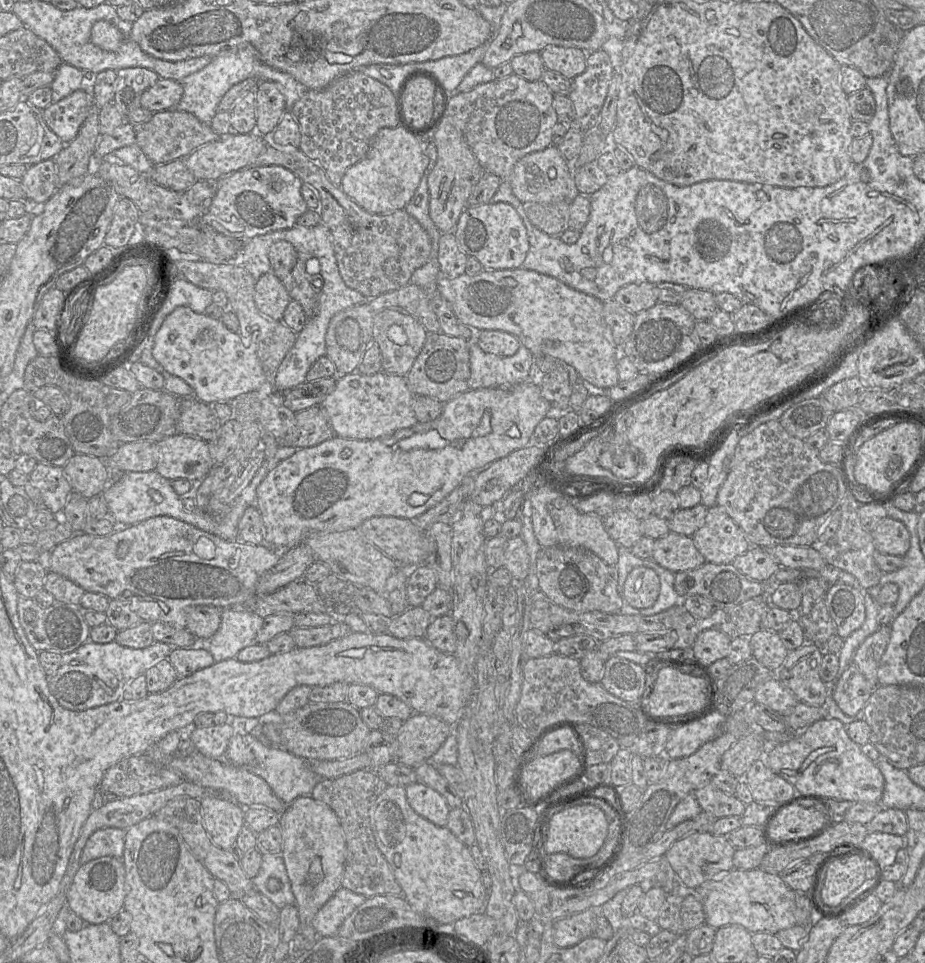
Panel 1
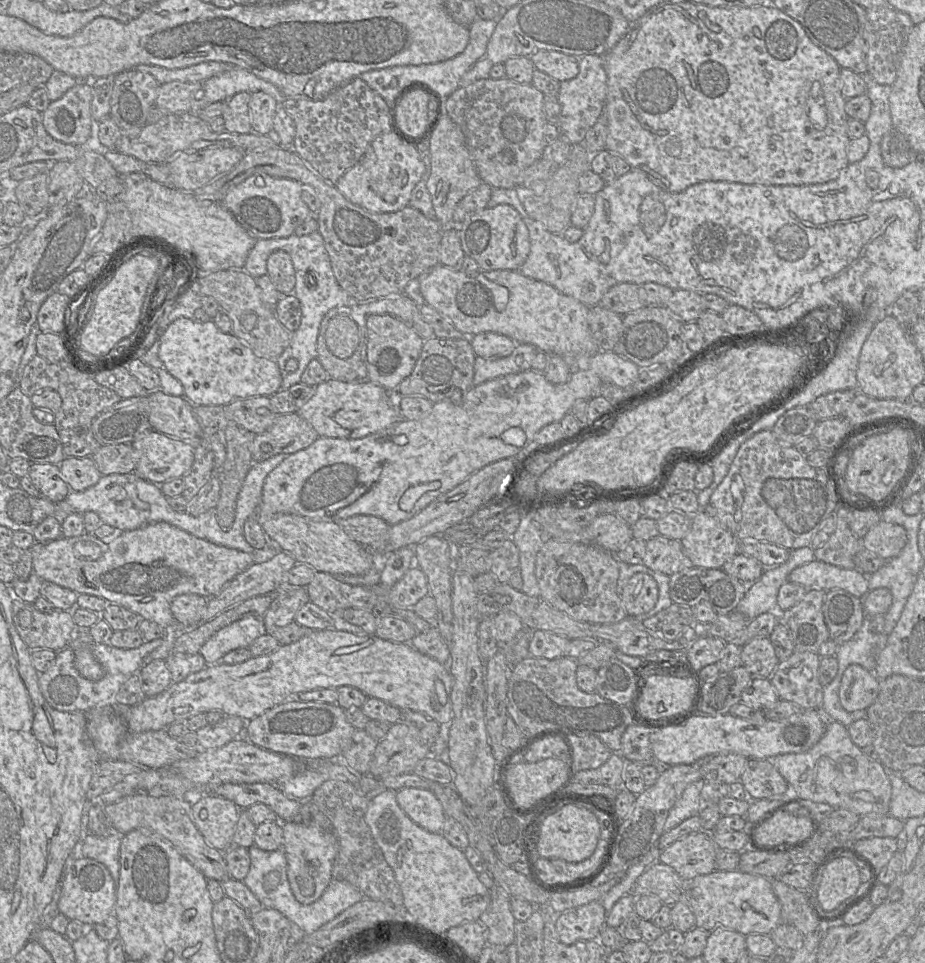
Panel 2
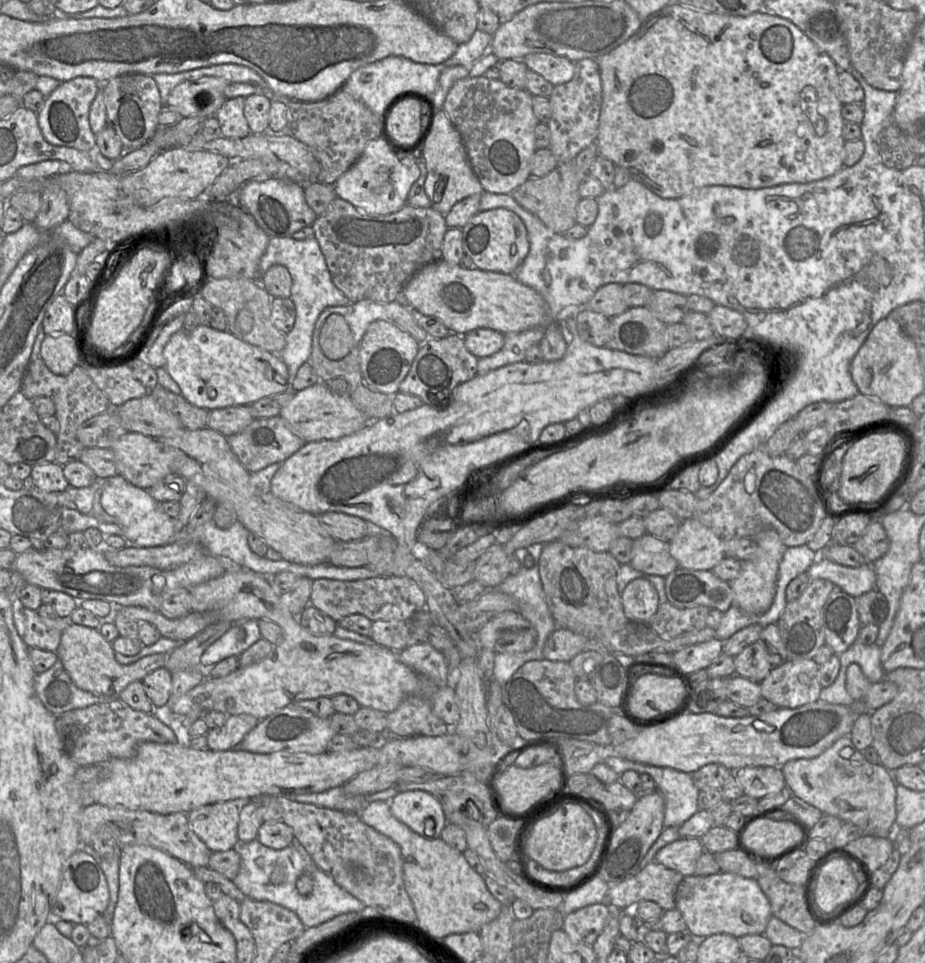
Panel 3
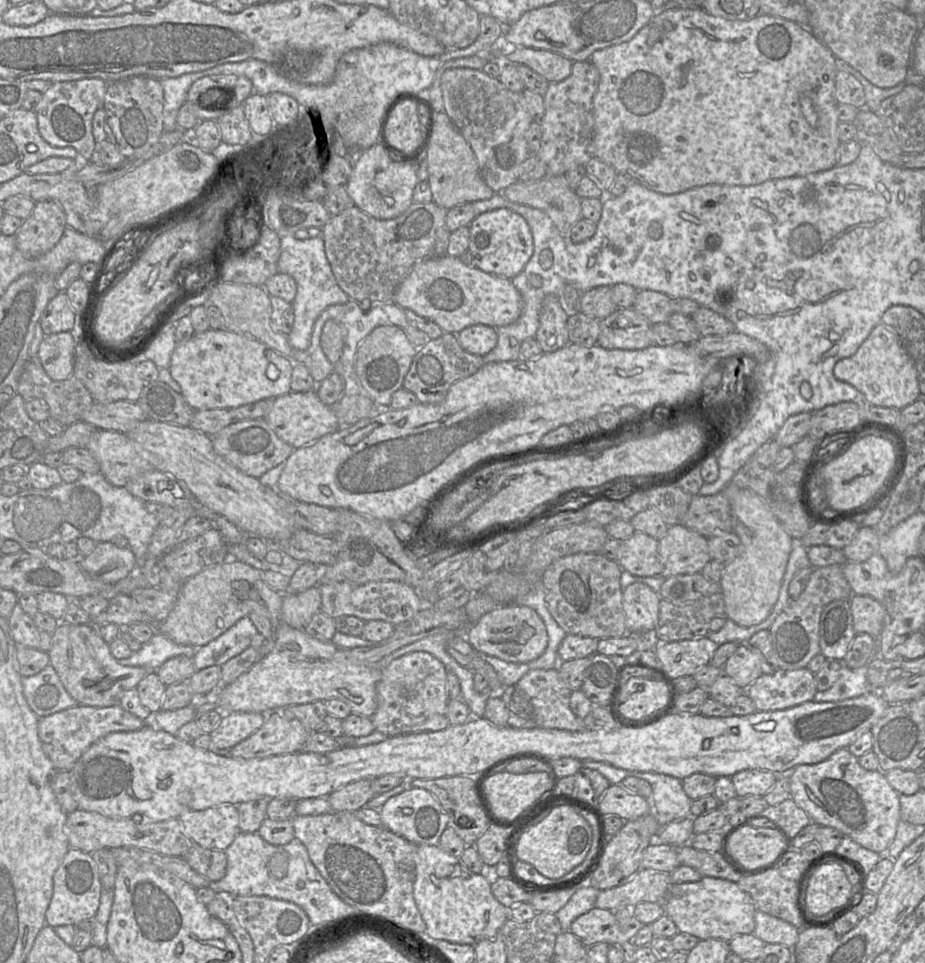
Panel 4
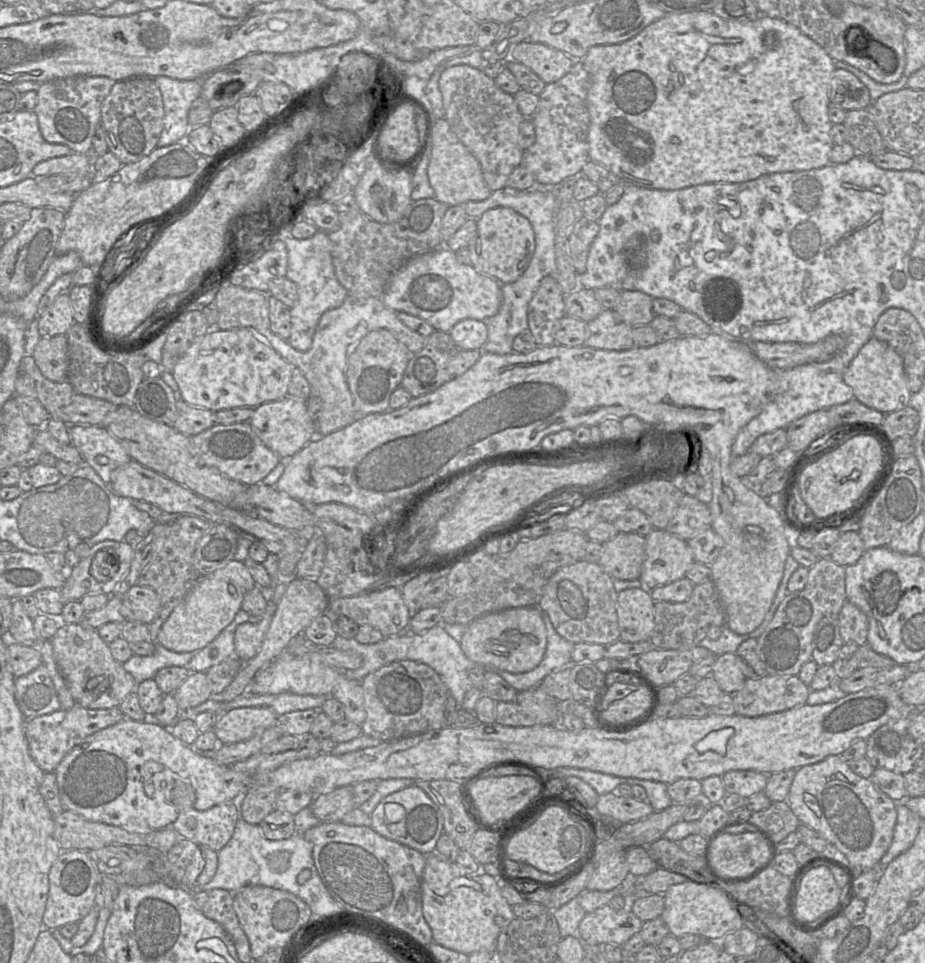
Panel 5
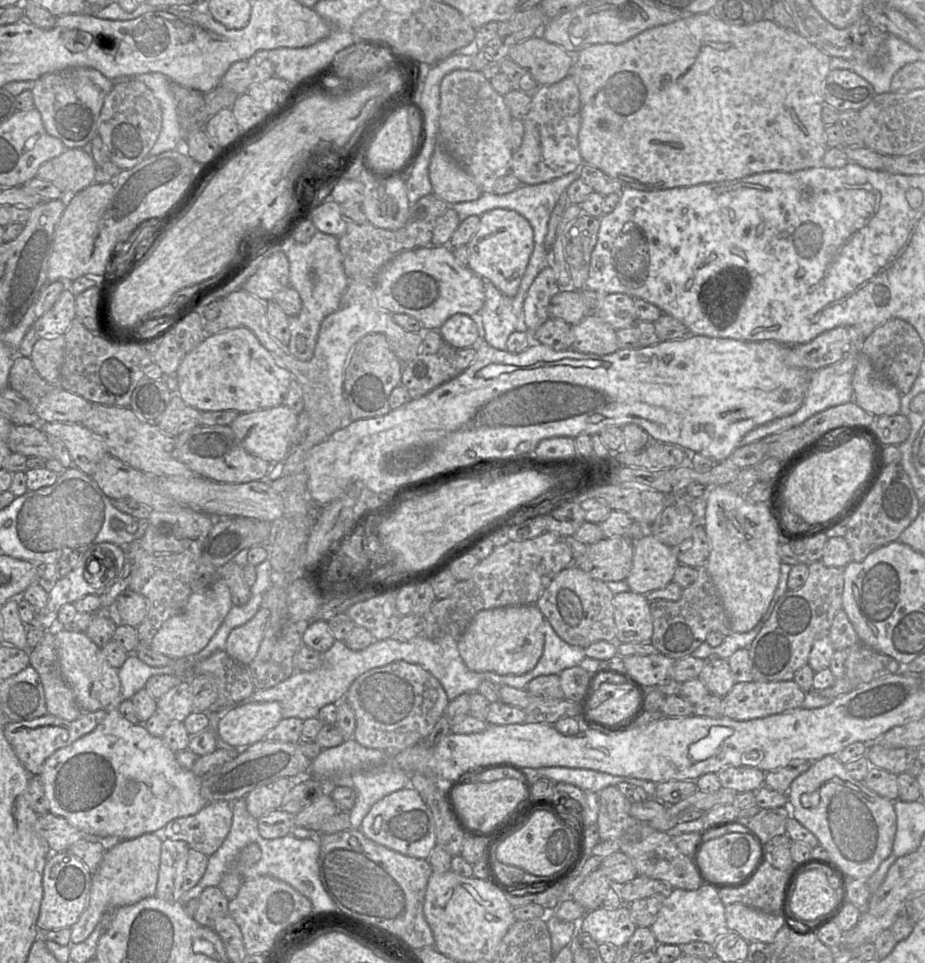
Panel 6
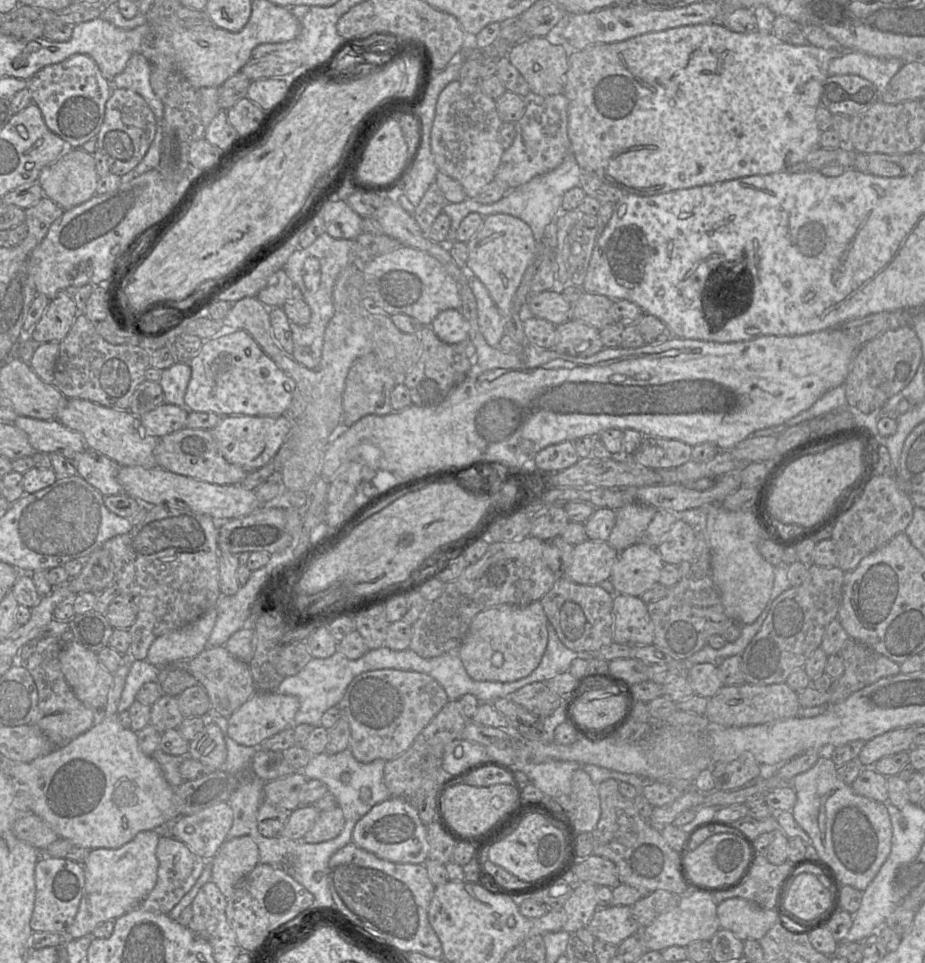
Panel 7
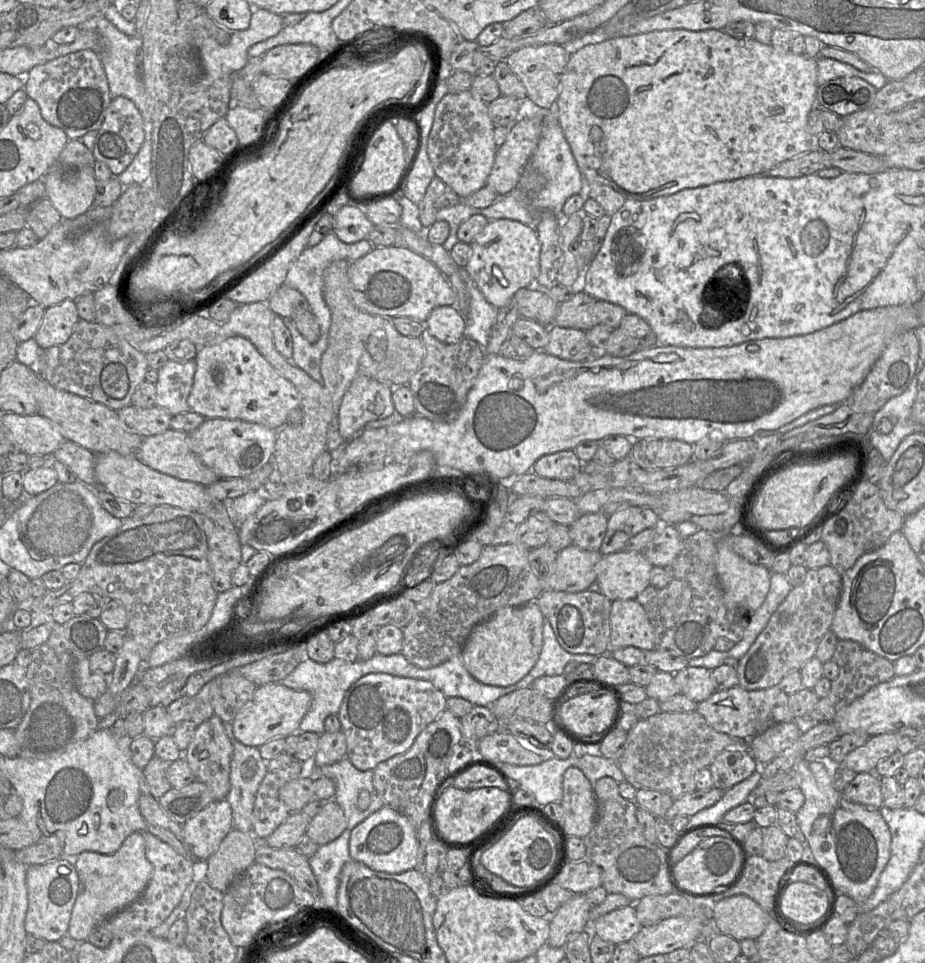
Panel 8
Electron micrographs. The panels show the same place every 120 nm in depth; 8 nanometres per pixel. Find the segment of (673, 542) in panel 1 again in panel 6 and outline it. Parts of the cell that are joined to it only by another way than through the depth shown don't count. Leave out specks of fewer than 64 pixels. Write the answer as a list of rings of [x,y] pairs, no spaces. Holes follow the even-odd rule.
[[[629,537],[603,538],[588,545],[577,566],[592,578],[605,583],[625,581],[631,570],[633,552],[633,540]]]

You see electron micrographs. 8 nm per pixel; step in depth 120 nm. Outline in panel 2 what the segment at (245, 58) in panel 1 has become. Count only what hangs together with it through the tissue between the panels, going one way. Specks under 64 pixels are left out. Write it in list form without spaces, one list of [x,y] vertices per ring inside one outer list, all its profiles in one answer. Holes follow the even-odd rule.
[[[231,66],[228,70],[201,82],[201,89],[196,93],[195,99],[193,99],[193,112],[188,113],[199,113],[212,103],[227,101],[240,92],[248,92],[251,94],[256,92],[264,92],[271,95],[278,102],[278,104],[283,104],[287,99],[279,91],[279,89],[270,82],[255,76],[243,68],[238,66]]]

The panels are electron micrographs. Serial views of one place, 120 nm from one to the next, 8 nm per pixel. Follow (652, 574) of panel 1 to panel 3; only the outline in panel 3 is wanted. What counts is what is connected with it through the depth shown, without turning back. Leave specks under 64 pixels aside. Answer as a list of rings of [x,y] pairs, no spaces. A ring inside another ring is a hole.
[[[644,578],[634,579],[626,585],[621,602],[626,619],[634,623],[649,624],[659,607],[656,588]]]

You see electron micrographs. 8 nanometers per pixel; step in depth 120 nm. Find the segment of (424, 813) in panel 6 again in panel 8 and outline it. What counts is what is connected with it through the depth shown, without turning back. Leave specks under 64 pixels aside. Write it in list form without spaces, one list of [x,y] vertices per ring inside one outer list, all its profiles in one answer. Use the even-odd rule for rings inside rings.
[[[386,805],[371,814],[351,831],[350,858],[378,872],[399,874],[415,869],[417,852],[417,829],[404,815]]]

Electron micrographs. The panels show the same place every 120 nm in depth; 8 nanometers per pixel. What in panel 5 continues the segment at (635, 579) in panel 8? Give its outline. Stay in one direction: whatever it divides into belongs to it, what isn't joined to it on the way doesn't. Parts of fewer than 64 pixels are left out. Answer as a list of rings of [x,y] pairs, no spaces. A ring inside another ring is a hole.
[[[654,529],[645,537],[645,540],[645,559],[639,577],[643,584],[650,589],[654,589],[685,578],[686,572],[695,563],[693,552],[687,541],[669,533],[665,529]]]

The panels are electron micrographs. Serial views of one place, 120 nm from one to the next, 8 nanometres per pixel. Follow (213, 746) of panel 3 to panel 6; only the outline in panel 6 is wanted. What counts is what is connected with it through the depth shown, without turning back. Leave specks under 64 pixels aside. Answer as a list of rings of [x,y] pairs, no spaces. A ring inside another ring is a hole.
[[[244,702],[228,708],[220,719],[220,738],[236,749],[263,740],[282,718],[278,702]]]

